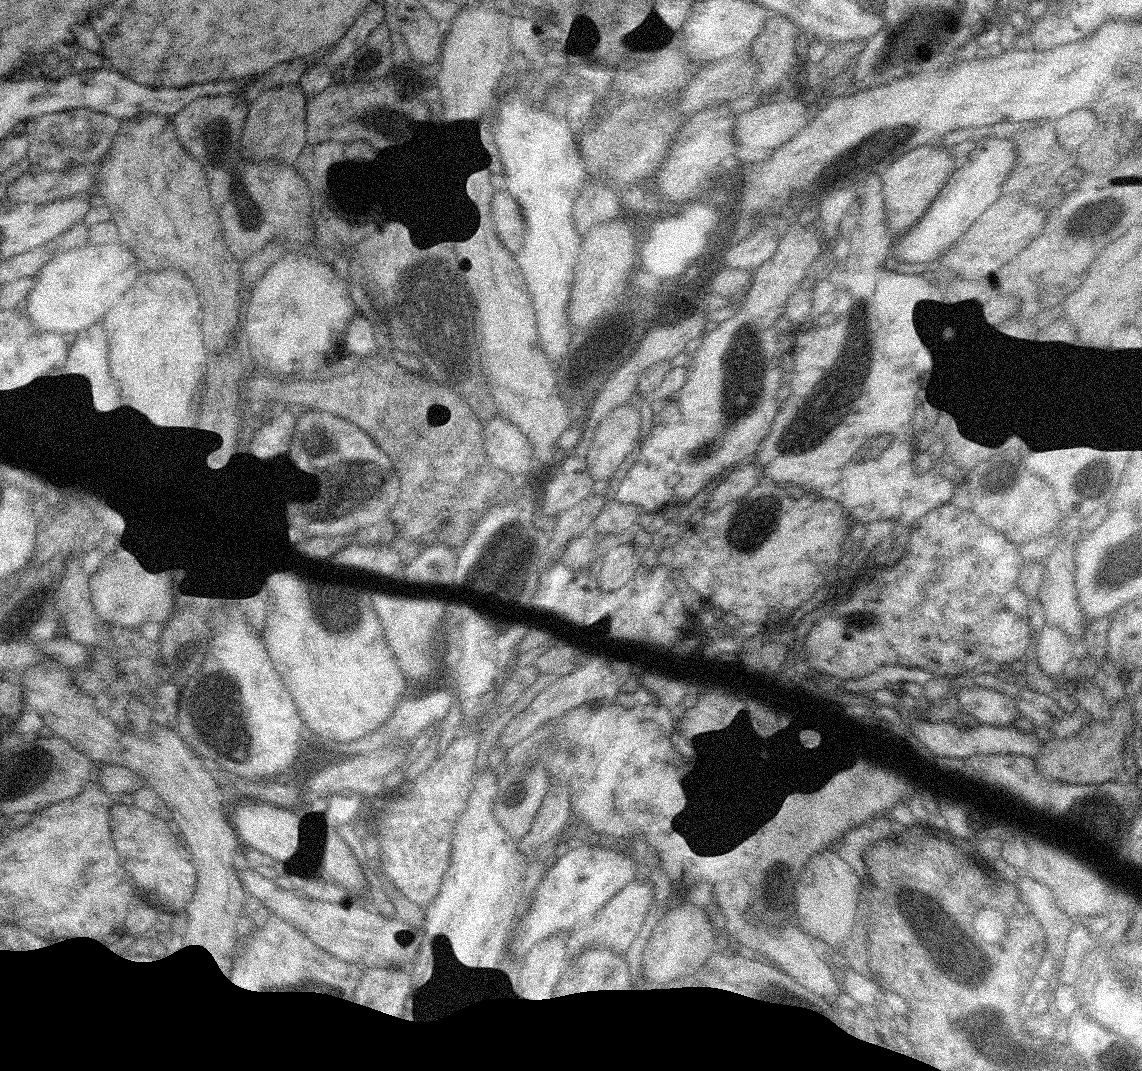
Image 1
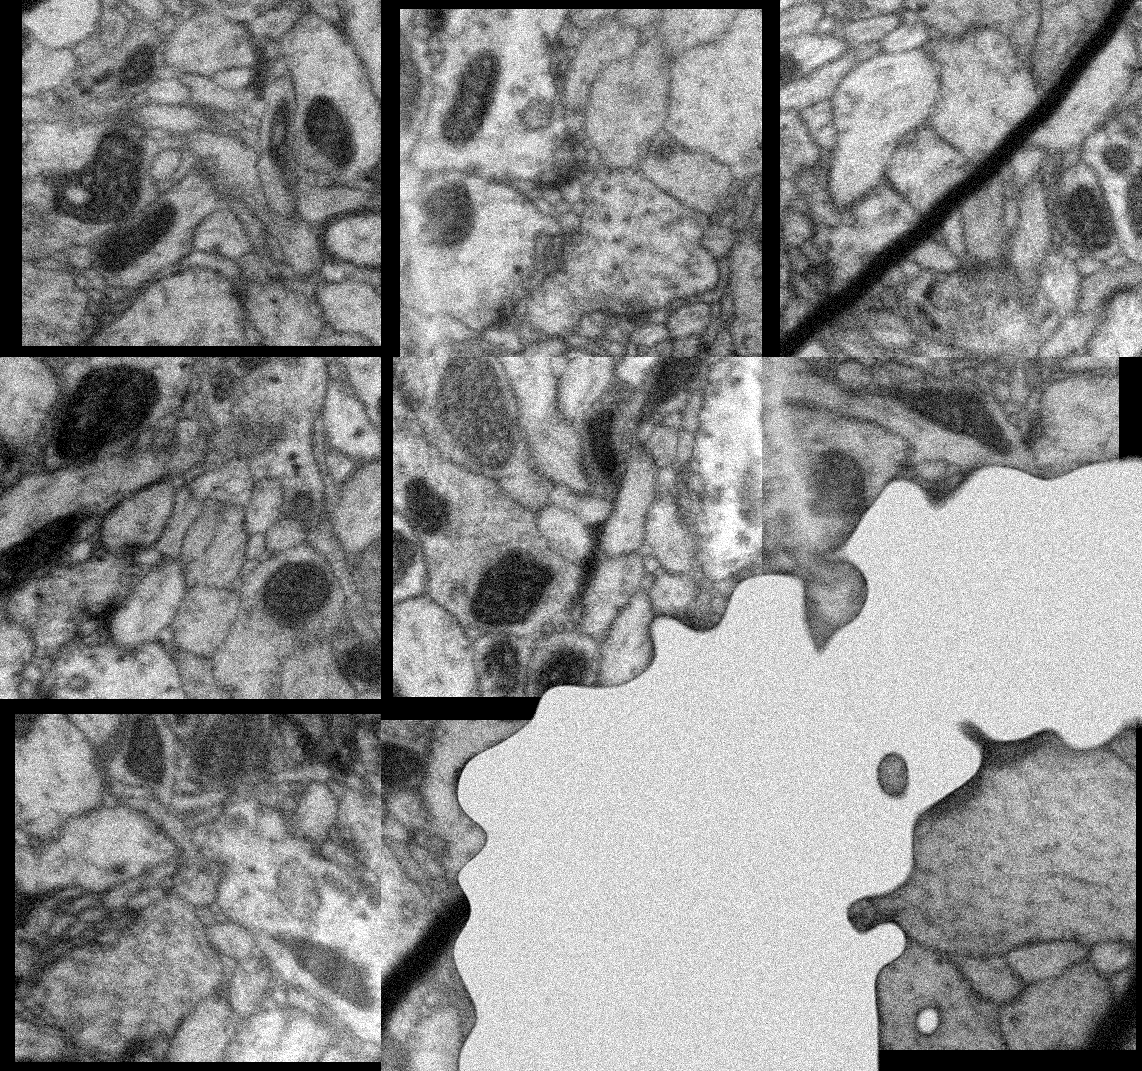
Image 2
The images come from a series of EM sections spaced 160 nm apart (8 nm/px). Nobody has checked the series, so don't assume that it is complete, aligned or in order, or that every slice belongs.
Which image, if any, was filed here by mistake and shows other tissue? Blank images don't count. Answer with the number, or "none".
none

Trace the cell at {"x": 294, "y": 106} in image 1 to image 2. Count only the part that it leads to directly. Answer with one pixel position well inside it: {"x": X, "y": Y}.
{"x": 1075, "y": 1014}

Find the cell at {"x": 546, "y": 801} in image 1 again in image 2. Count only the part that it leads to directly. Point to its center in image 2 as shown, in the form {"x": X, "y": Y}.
{"x": 252, "y": 978}

